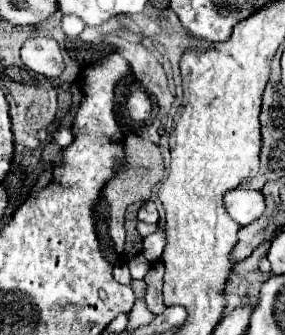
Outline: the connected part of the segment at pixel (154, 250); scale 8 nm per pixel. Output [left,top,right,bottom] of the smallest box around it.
[142,228,166,262]

